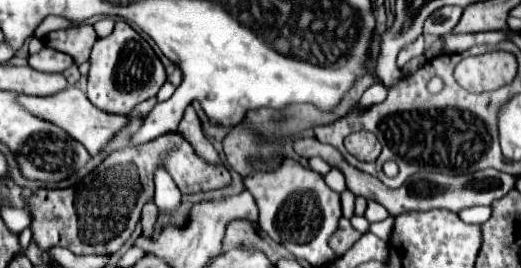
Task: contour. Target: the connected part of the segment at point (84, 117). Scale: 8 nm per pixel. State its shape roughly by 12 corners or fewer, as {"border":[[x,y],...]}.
{"border":[[77,87],[17,95],[39,119],[63,127],[97,155],[127,123],[99,111]]}

